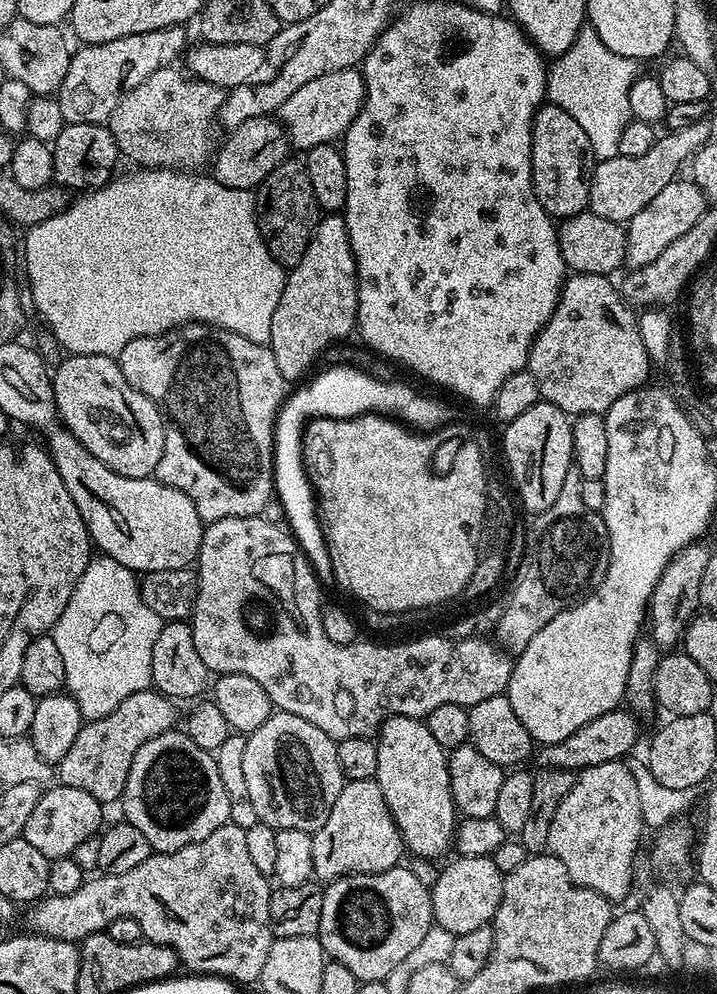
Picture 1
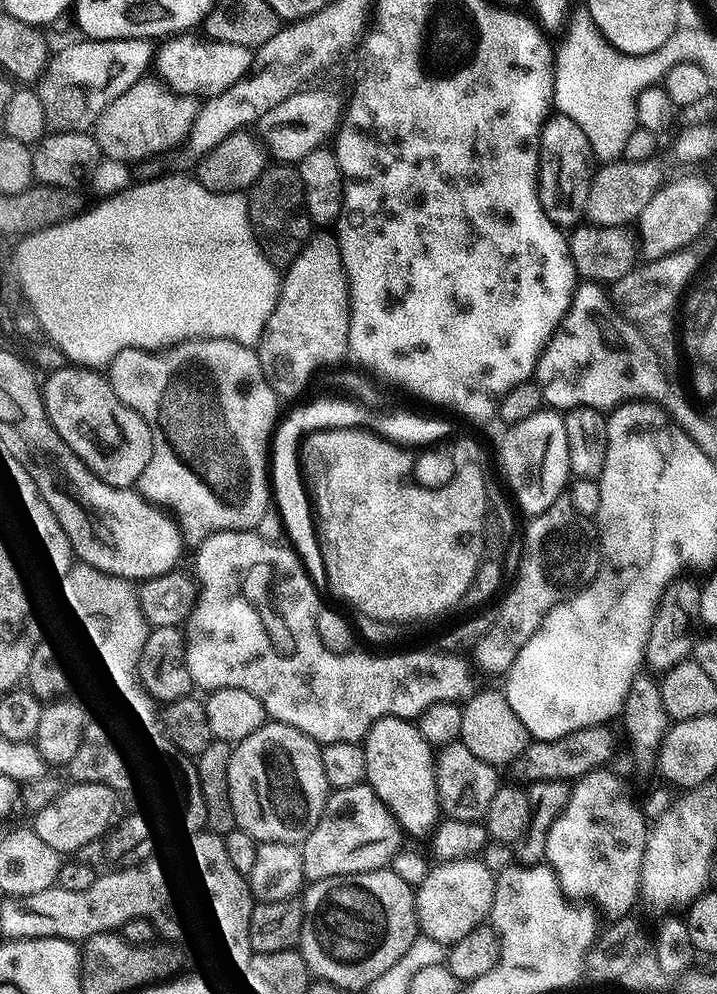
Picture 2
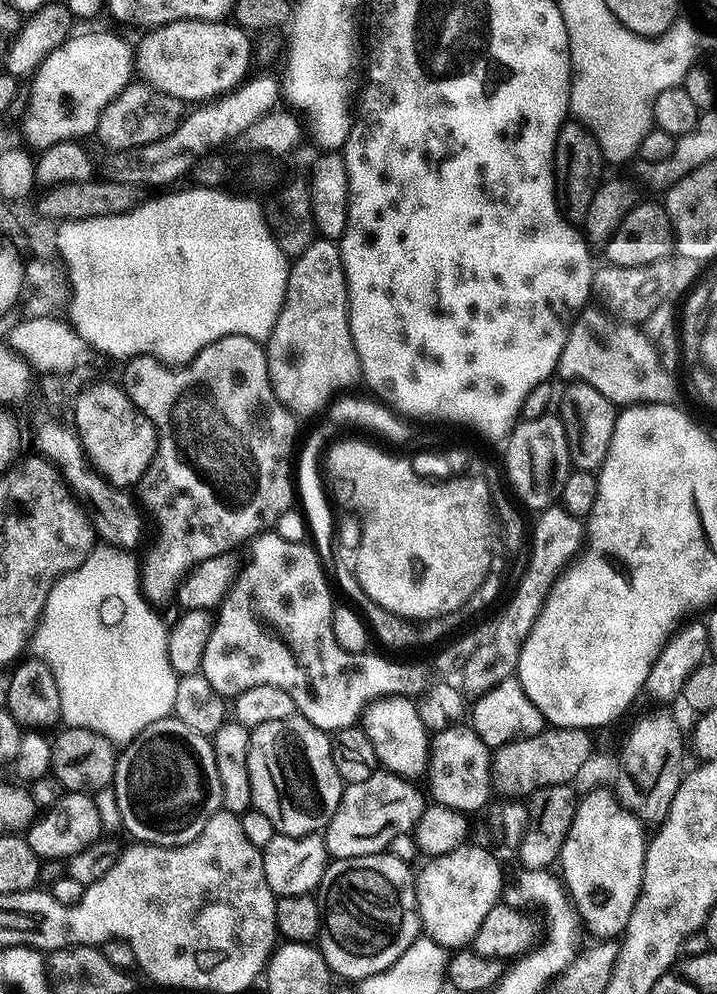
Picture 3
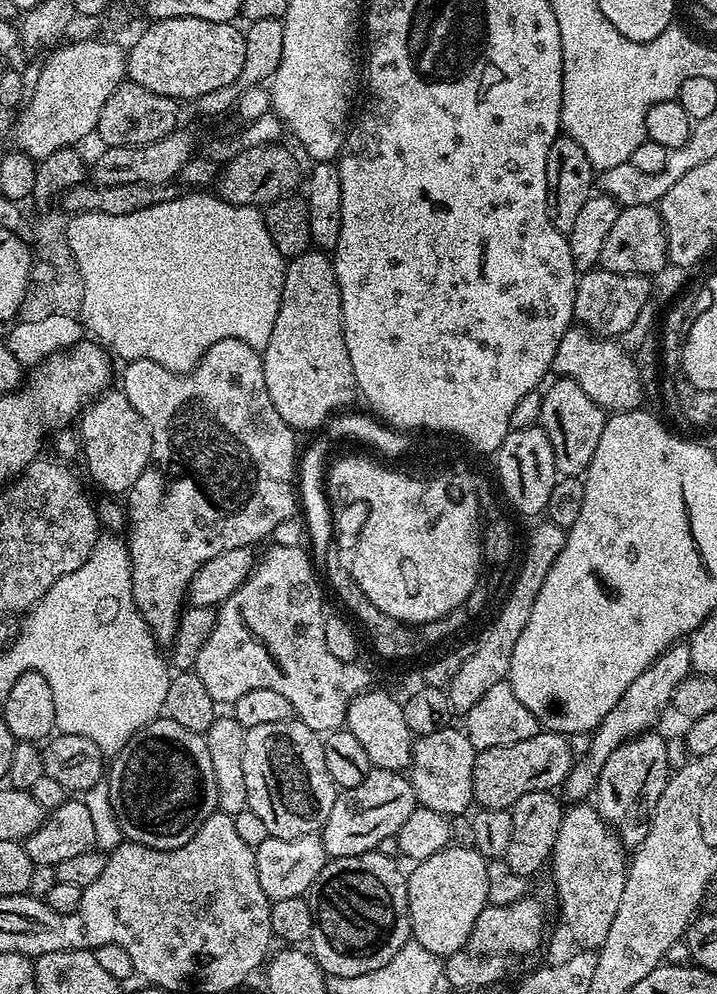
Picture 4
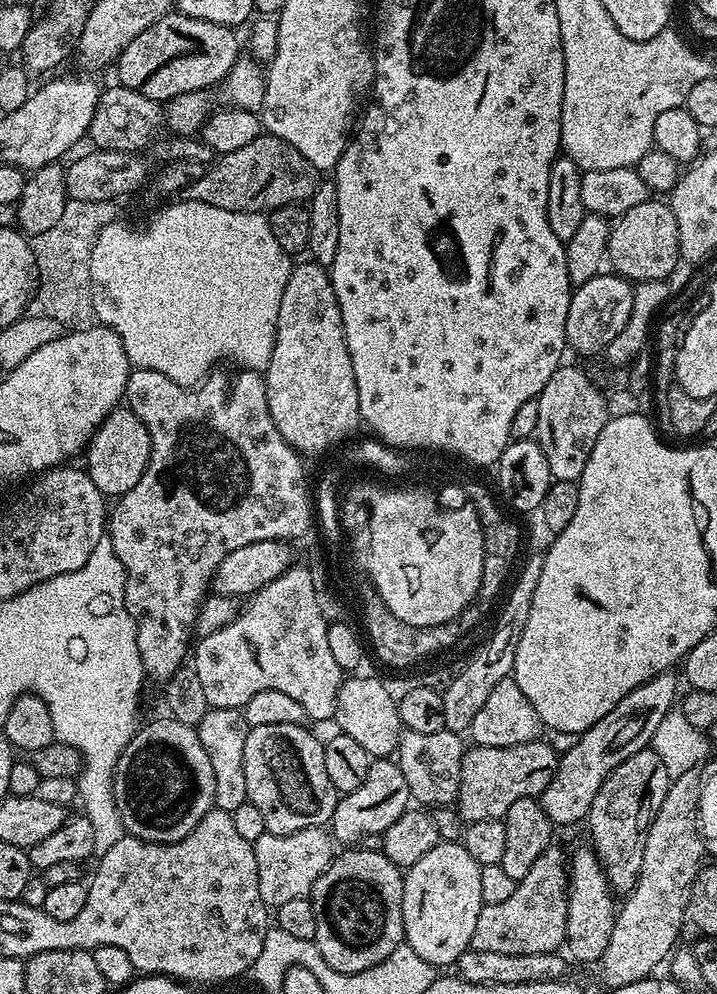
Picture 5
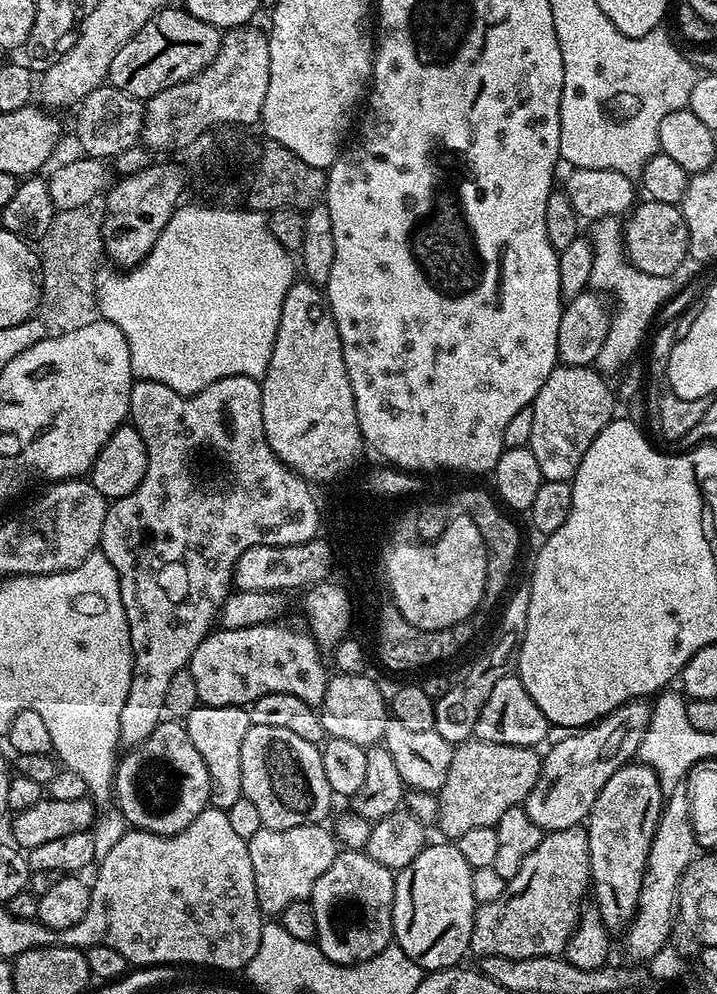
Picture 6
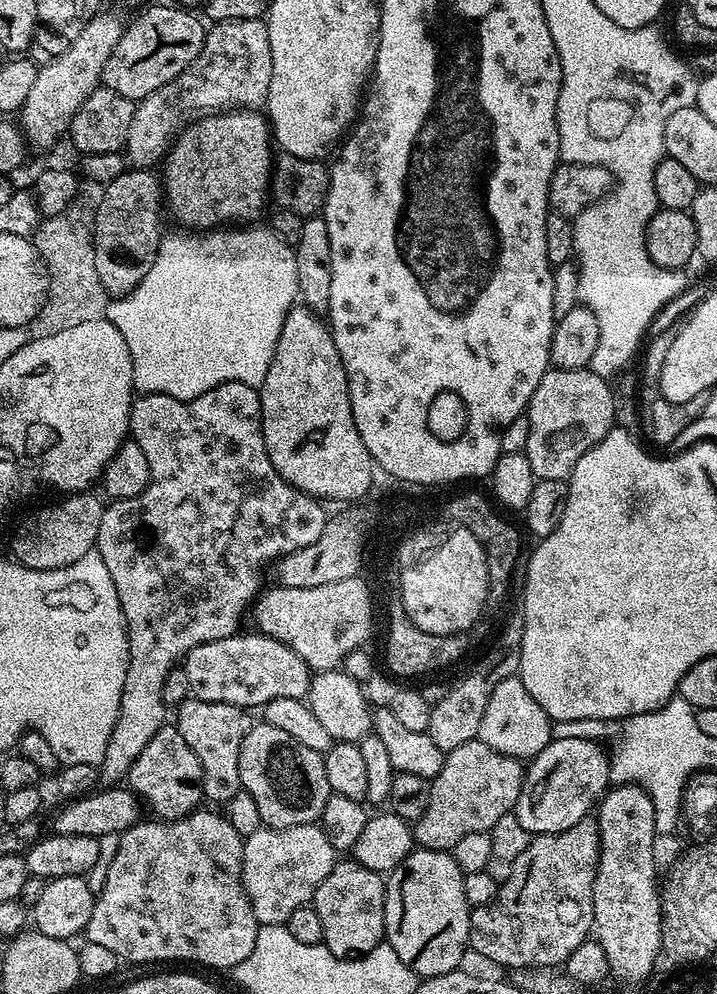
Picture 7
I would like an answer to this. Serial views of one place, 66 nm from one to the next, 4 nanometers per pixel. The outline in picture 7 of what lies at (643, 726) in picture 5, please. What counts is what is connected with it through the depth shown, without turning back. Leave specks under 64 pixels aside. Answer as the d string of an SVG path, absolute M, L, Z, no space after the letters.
M582 738L552 739L537 756L532 757L527 765L522 790L518 794L518 802L514 809L518 822L522 822L522 826L529 834L541 836L551 832L570 830L570 826L574 826L574 822L585 819L593 811L594 805L603 797L609 787L609 763L609 753L596 740L583 740Z

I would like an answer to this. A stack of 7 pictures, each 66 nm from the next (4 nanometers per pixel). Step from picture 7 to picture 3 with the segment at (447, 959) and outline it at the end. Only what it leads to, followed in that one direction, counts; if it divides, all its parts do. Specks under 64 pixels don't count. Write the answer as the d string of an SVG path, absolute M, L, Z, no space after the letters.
M461 846L450 850L450 854L445 856L434 856L427 861L421 872L418 872L418 903L416 909L420 915L420 926L423 935L430 937L434 942L438 942L446 950L460 950L465 946L471 945L473 938L478 934L478 926L482 926L482 918L486 918L486 914L490 914L492 908L497 907L502 900L502 883L500 884L500 864L487 852L484 848L468 848L469 846Z

